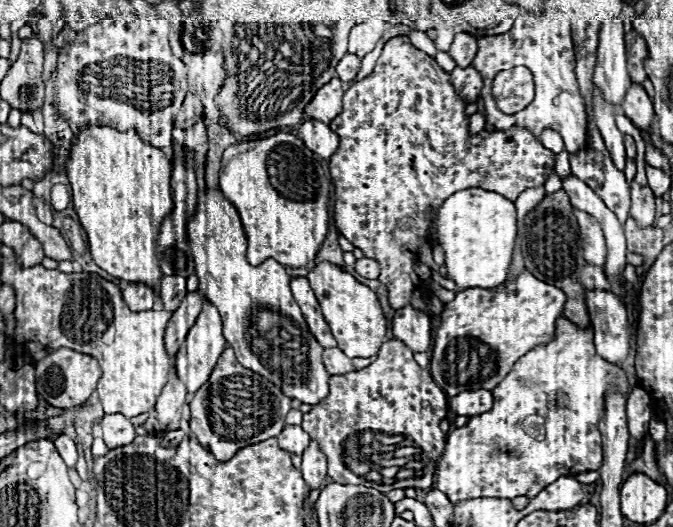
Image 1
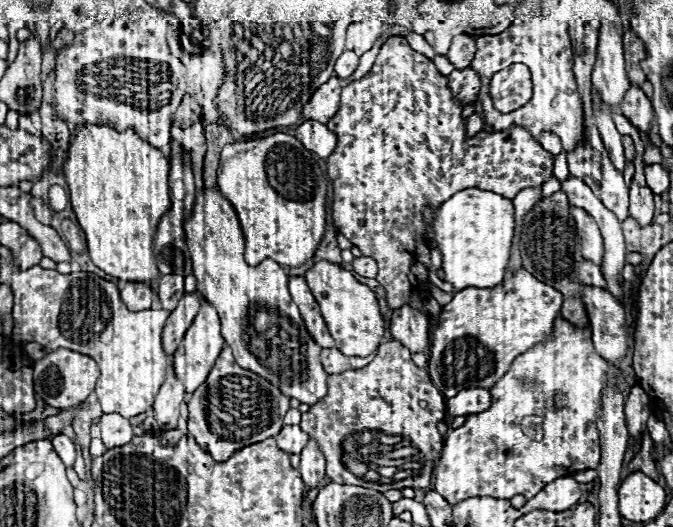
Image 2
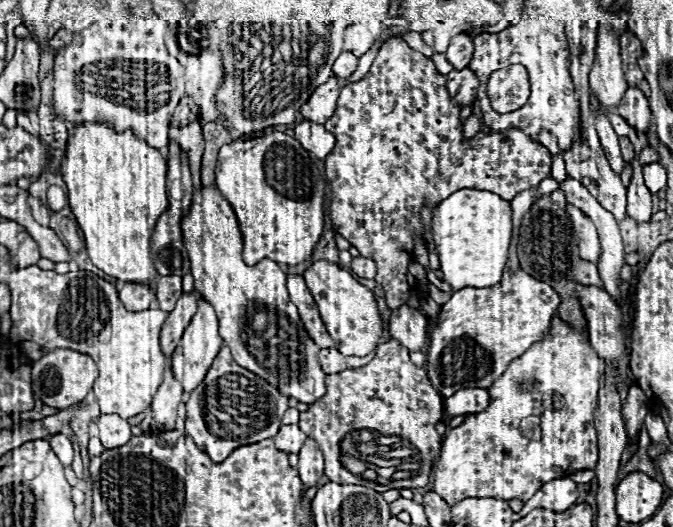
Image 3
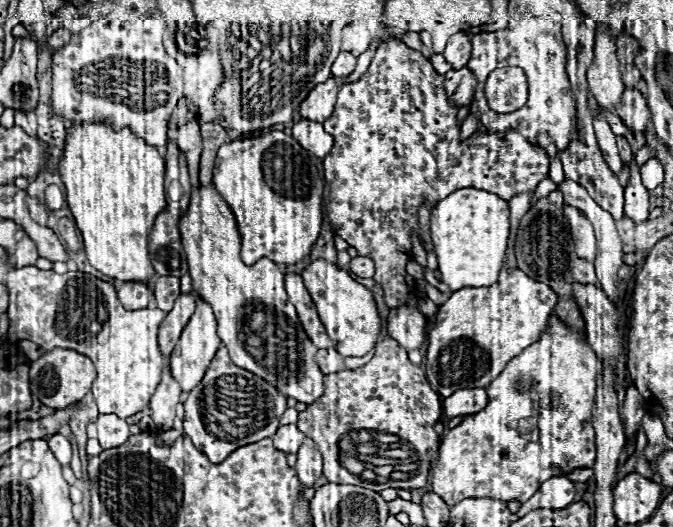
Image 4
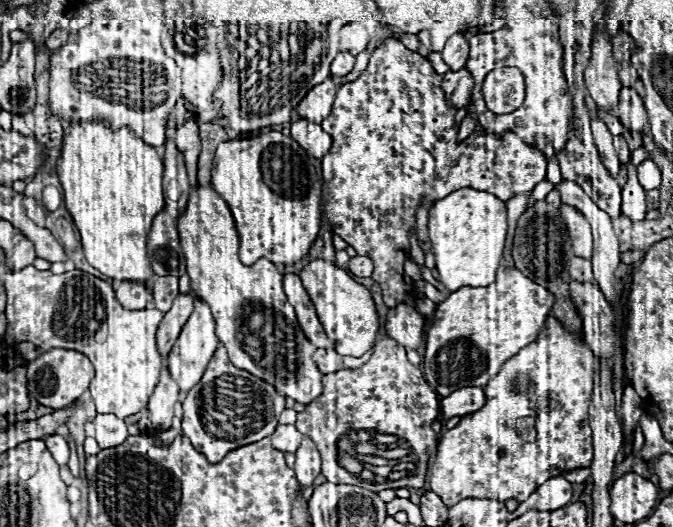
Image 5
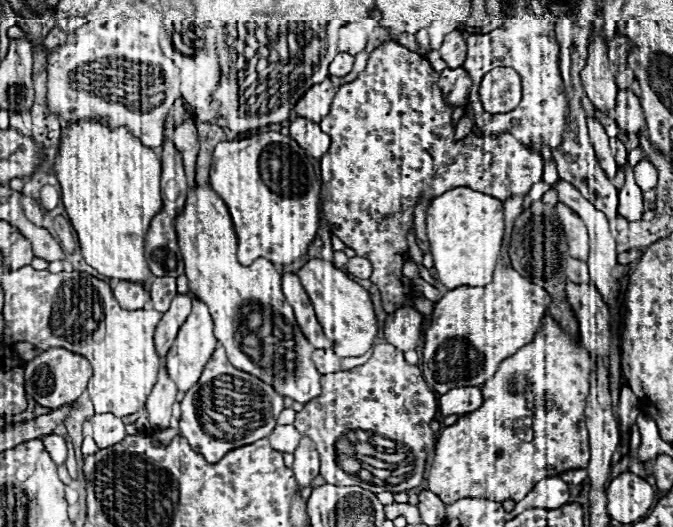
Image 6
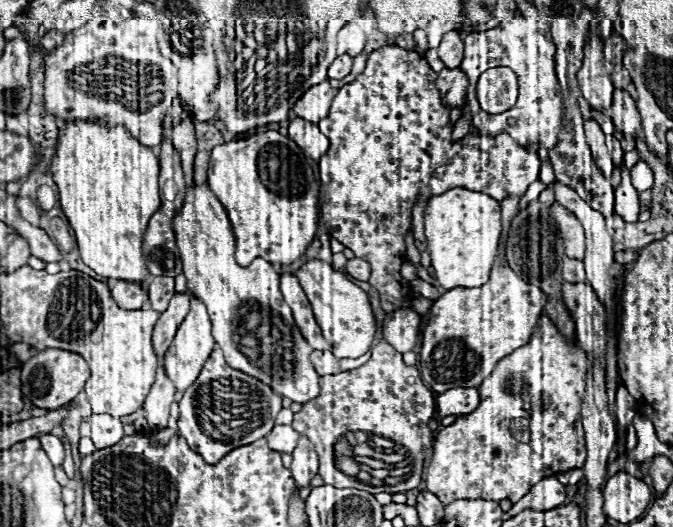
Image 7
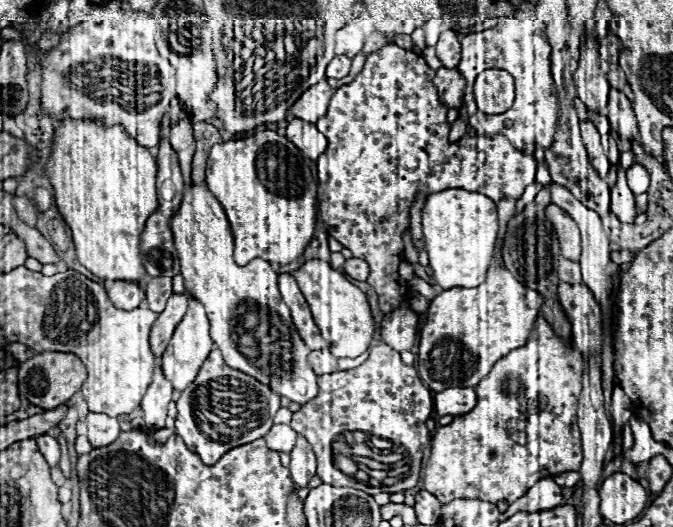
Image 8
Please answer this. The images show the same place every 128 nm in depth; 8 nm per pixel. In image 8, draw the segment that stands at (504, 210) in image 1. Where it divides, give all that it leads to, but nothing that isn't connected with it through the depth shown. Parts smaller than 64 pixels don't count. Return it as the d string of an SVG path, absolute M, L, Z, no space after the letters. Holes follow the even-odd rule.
M450 188L430 194L422 208L422 228L428 252L429 266L434 270L438 286L474 288L486 280L486 270L494 256L498 232L496 204L478 192Z

